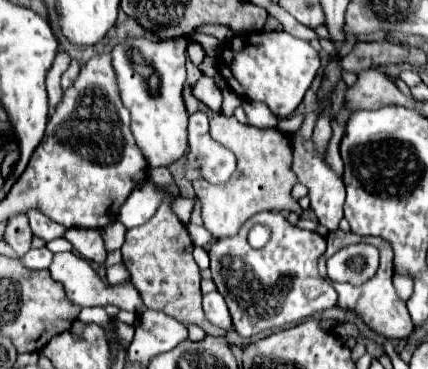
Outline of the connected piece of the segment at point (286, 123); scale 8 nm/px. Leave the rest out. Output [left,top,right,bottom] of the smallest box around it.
[277,114,305,134]

